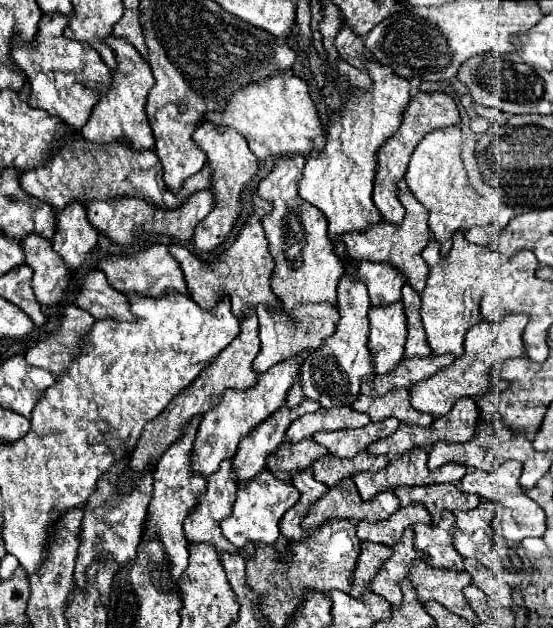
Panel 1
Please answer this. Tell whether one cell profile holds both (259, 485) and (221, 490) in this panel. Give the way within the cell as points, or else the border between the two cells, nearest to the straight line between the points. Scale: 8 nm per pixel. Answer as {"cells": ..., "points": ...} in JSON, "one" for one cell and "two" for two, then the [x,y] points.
{"cells":"two","points":[[237,481],[236,501],[232,506],[232,514],[228,518],[223,519],[219,525],[221,526],[222,534],[240,550]]}

